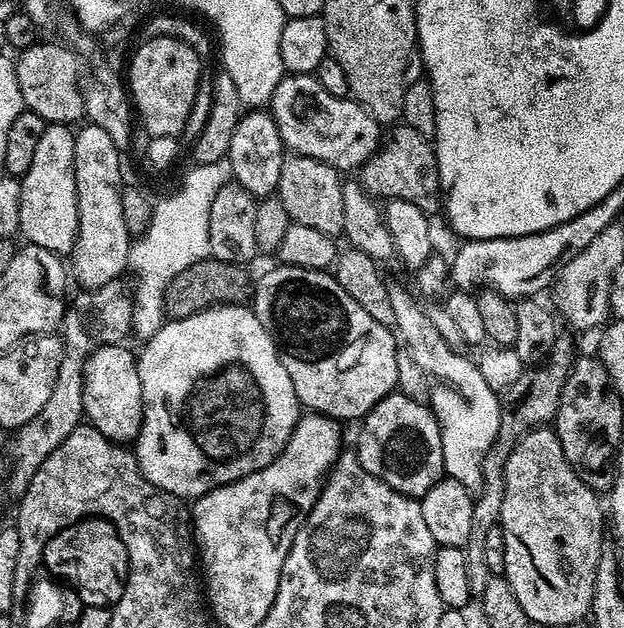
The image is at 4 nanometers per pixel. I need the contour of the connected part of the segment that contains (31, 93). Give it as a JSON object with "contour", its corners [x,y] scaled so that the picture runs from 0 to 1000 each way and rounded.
{"contour":[[[61,64],[54,73],[26,88],[27,127],[40,174],[56,178],[75,197],[119,197],[136,188],[133,166],[131,94],[109,72]]]}

